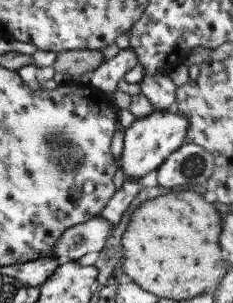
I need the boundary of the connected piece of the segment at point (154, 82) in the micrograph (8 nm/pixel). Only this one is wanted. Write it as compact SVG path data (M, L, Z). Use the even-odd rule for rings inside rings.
M167 72L142 77L138 84L140 93L151 103L152 111L176 111L175 88L177 86L169 79Z

